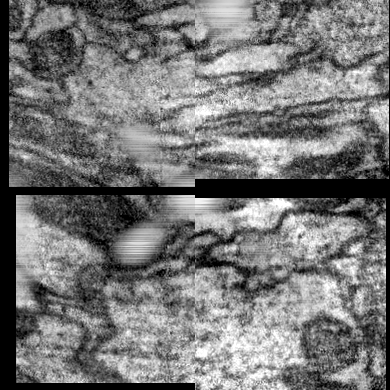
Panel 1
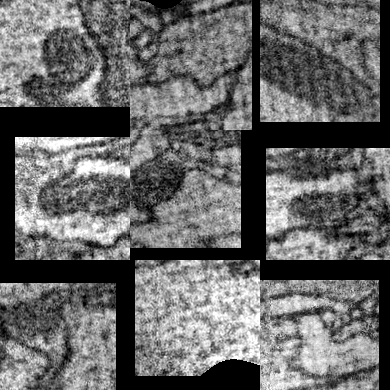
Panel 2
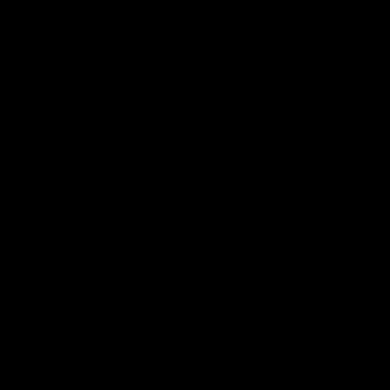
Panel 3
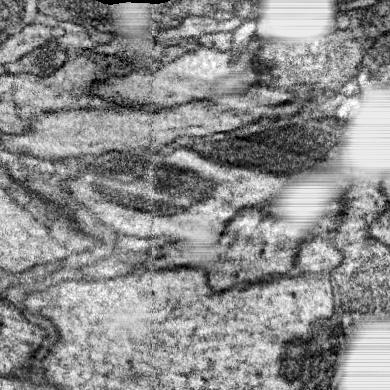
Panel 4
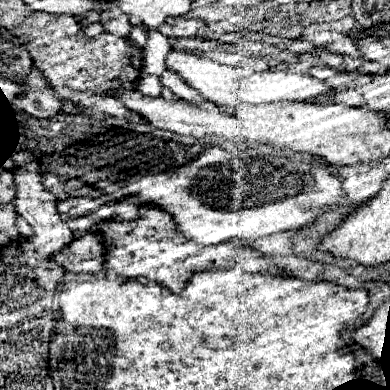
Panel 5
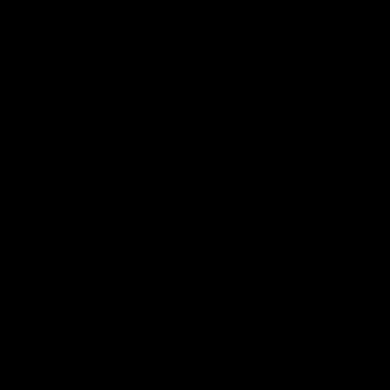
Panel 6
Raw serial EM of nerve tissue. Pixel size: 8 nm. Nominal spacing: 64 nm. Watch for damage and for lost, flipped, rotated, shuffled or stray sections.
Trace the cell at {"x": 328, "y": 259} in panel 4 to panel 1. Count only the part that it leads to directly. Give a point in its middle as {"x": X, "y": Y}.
{"x": 350, "y": 268}

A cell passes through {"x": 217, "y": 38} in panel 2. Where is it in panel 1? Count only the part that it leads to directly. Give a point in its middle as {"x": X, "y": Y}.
{"x": 348, "y": 30}

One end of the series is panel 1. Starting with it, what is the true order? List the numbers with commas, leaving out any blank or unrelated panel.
1, 2, 4, 5

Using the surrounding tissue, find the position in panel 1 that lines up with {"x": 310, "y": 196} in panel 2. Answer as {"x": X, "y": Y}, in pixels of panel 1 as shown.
{"x": 303, "y": 162}

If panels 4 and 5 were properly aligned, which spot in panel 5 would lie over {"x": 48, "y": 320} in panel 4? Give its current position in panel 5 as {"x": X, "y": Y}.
{"x": 341, "y": 320}

